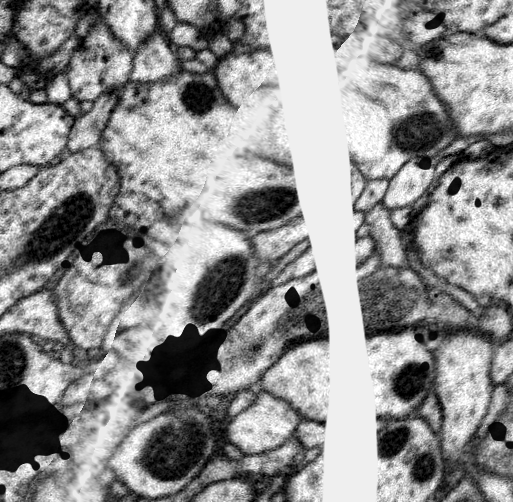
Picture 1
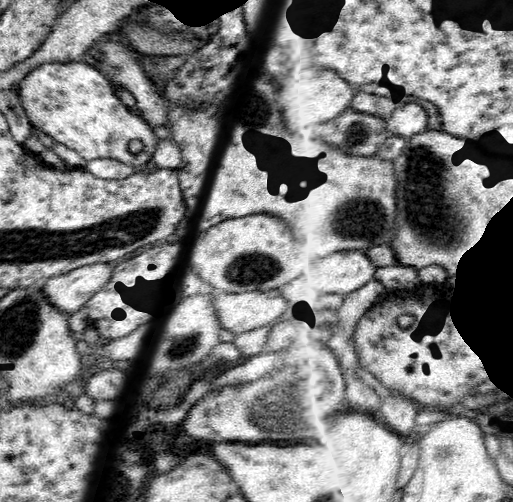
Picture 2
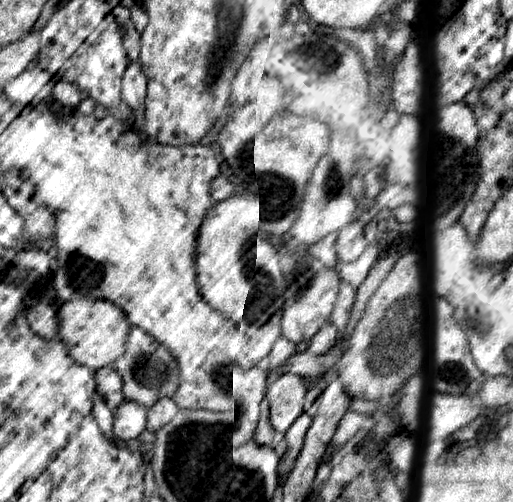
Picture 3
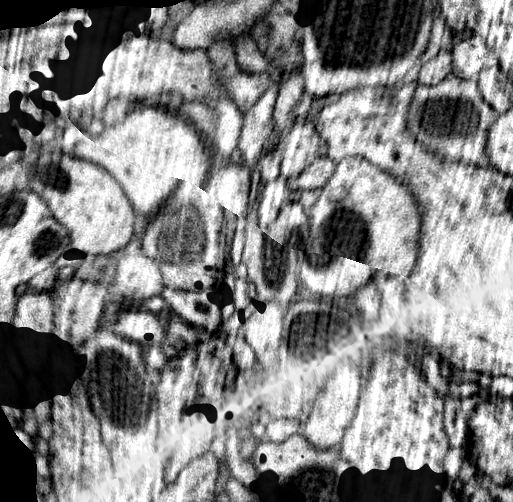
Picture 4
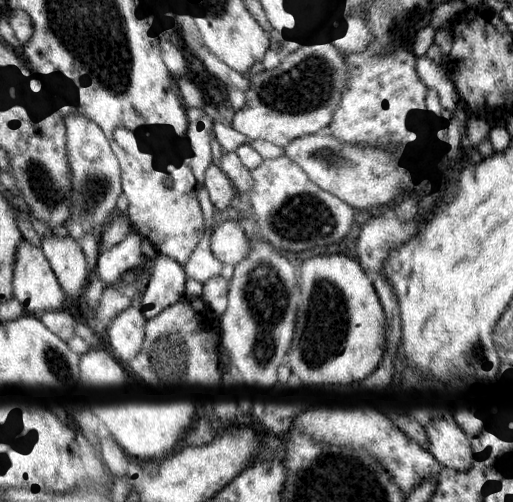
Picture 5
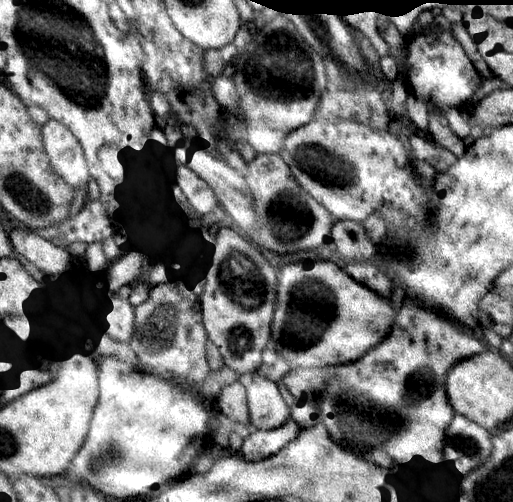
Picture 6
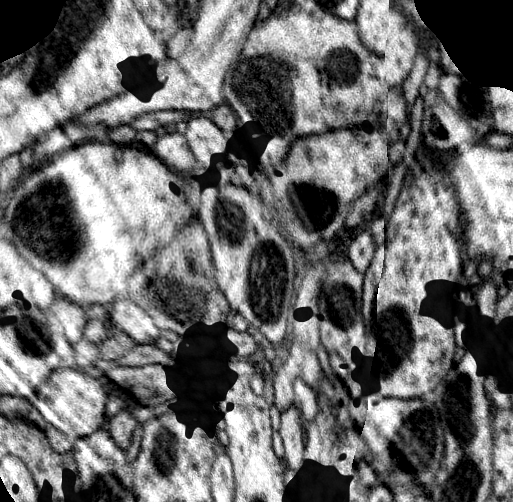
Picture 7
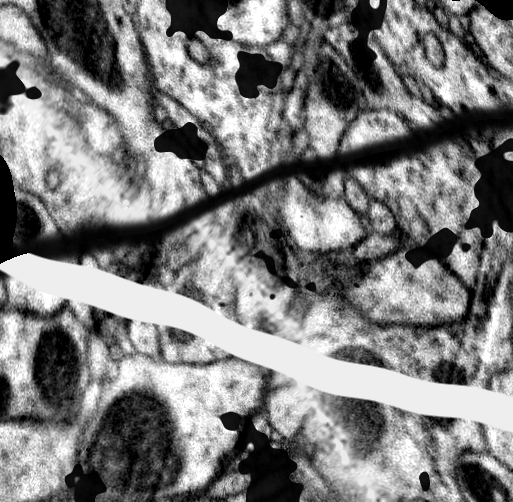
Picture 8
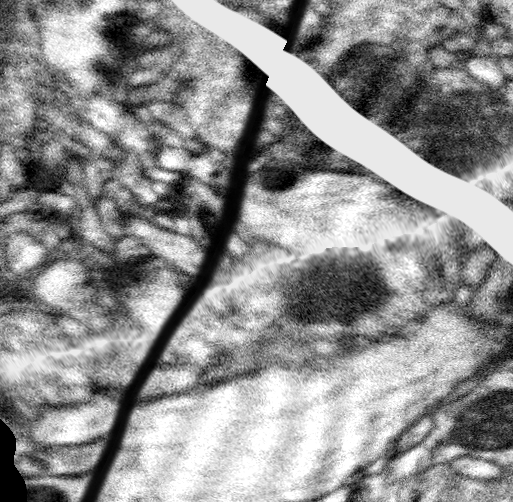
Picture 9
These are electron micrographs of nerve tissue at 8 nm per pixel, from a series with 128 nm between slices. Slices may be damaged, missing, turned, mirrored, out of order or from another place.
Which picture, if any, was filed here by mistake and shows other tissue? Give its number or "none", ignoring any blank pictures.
9

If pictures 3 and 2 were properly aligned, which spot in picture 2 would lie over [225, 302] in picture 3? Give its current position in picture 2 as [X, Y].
[288, 230]

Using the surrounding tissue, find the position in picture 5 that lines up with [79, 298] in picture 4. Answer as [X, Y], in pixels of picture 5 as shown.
[77, 294]

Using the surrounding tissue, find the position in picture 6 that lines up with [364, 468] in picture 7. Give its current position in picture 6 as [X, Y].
[239, 97]

